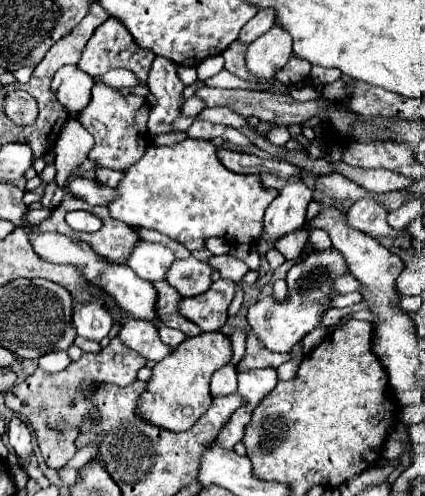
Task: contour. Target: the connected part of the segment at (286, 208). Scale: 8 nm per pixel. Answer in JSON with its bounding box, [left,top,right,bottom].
[262,179,312,239]

